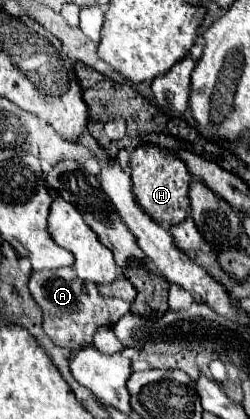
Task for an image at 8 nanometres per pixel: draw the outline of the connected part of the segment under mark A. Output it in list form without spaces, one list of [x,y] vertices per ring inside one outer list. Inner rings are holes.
[[[71,267],[33,271],[29,277],[29,291],[43,311],[43,329],[47,337],[65,351],[71,351],[77,345],[71,343],[71,339],[83,339],[81,343],[91,341],[97,327],[111,327],[131,307],[121,299],[101,297],[97,285],[75,277],[75,271]]]

